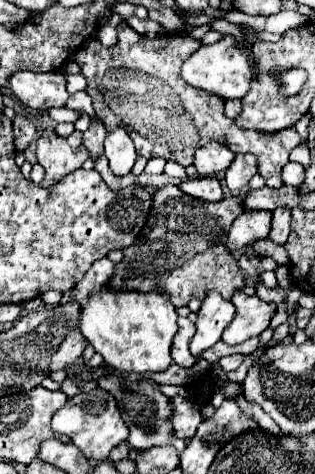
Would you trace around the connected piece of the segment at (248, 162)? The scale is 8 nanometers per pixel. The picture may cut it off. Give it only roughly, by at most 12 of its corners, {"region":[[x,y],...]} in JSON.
{"region":[[238,153],[225,172],[229,190],[241,190],[257,174],[257,160]]}

